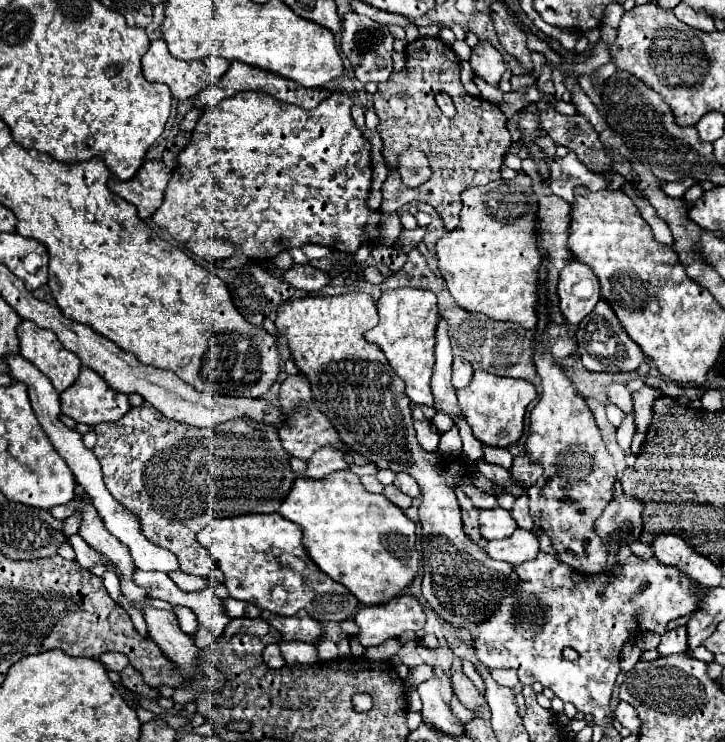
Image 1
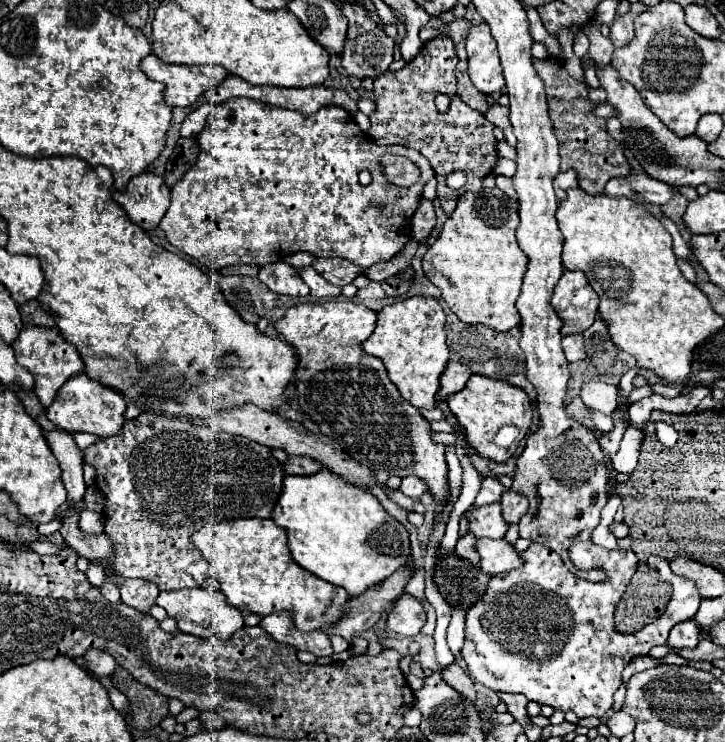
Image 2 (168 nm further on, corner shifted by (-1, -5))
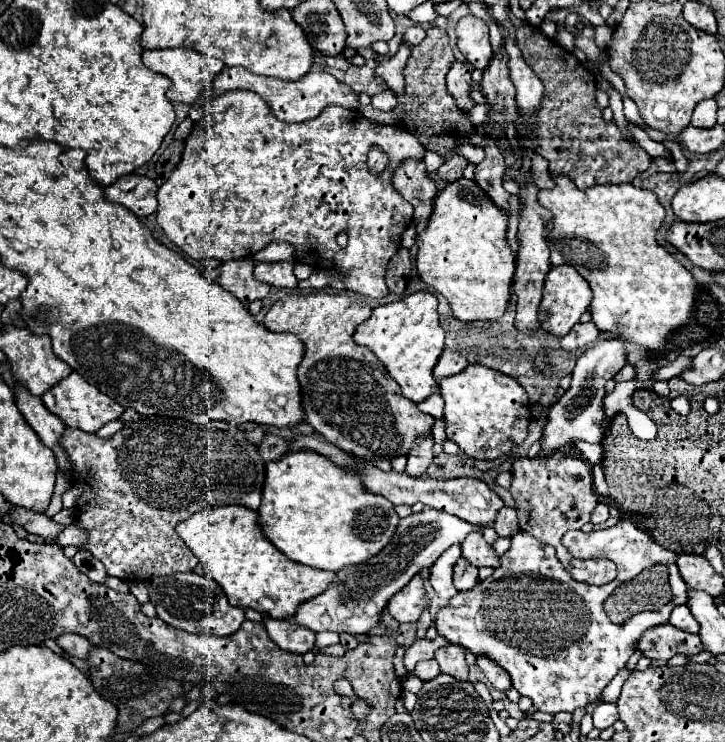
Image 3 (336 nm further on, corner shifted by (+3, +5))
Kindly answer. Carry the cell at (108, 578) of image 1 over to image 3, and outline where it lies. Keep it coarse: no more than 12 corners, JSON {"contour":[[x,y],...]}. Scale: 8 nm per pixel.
{"contour":[[79,525],[65,527],[56,538],[62,547],[80,547],[87,537]]}

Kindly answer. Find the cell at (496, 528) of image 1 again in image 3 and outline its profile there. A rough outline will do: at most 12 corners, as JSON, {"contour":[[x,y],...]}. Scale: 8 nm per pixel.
{"contour":[[361,463],[363,485],[393,505],[447,511],[487,527],[503,507],[479,479],[423,479]]}

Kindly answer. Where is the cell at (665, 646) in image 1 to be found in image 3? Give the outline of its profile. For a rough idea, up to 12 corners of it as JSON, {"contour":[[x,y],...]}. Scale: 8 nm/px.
{"contour":[[687,605],[675,607],[669,623],[687,633],[699,633]]}

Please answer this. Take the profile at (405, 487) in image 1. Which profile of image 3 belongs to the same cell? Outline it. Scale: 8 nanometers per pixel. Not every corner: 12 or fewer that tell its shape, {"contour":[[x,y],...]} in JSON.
{"contour":[[433,435],[409,453],[405,473],[421,477],[435,457]]}

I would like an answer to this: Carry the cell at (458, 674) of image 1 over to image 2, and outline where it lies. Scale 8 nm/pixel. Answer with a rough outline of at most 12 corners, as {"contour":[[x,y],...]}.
{"contour":[[451,663],[443,669],[443,679],[465,699],[475,703],[471,677]]}

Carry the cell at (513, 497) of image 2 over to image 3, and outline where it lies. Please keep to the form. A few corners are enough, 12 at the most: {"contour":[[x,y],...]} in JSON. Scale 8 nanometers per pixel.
{"contour":[[503,507],[493,521],[499,537],[513,537],[519,533],[517,511]]}

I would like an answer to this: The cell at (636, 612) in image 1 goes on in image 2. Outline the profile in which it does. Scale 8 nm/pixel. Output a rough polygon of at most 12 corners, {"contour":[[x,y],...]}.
{"contour":[[541,543],[465,615],[489,689],[603,717],[625,665],[693,619],[691,579],[637,633],[615,607],[639,559],[575,577]]}

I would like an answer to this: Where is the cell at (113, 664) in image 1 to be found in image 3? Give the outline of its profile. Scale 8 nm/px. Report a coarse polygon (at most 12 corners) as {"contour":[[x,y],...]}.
{"contour":[[61,633],[55,643],[69,655],[85,659],[91,643],[87,637]]}

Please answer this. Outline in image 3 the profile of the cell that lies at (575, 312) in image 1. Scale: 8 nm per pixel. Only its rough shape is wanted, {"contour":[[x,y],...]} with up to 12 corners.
{"contour":[[571,265],[551,267],[539,305],[543,331],[563,337],[589,309]]}

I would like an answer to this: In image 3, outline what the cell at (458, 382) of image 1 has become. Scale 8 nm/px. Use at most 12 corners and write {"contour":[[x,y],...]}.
{"contour":[[443,349],[435,379],[461,373],[467,359],[461,353]]}

